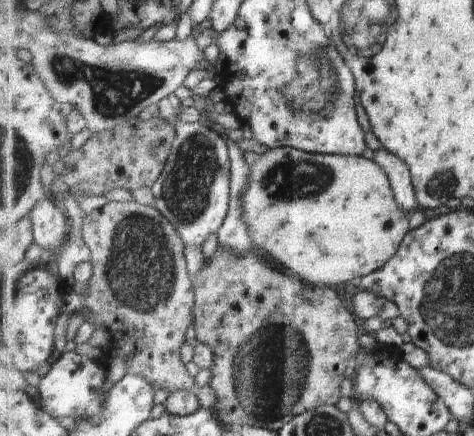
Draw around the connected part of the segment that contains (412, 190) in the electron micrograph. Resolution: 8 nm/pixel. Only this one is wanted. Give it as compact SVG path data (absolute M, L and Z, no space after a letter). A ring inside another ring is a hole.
M382 148L375 154L375 161L389 174L395 197L401 208L412 214L420 210L422 207L418 201L413 172L406 160Z

